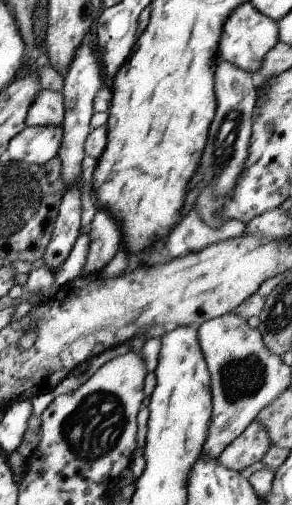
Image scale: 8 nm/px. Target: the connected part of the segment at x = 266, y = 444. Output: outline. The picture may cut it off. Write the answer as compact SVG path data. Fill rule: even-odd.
M254 420L222 453L217 462L232 471L241 472L253 463L258 463L271 448L267 431Z

